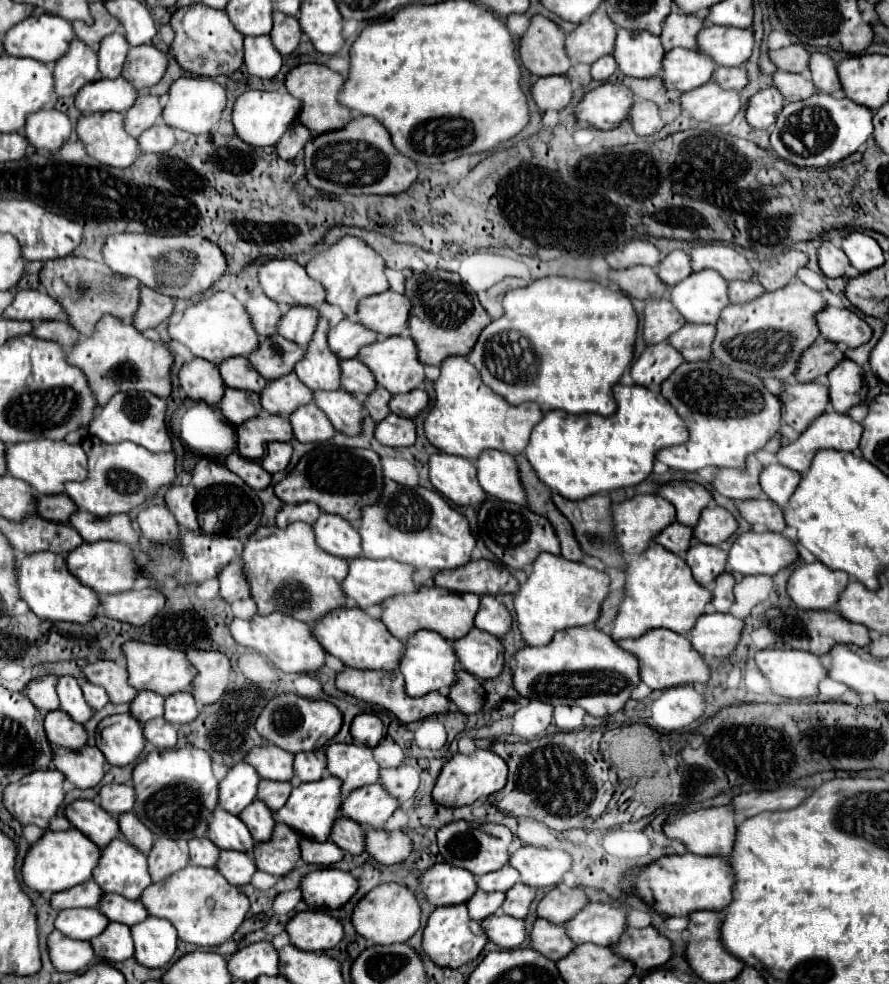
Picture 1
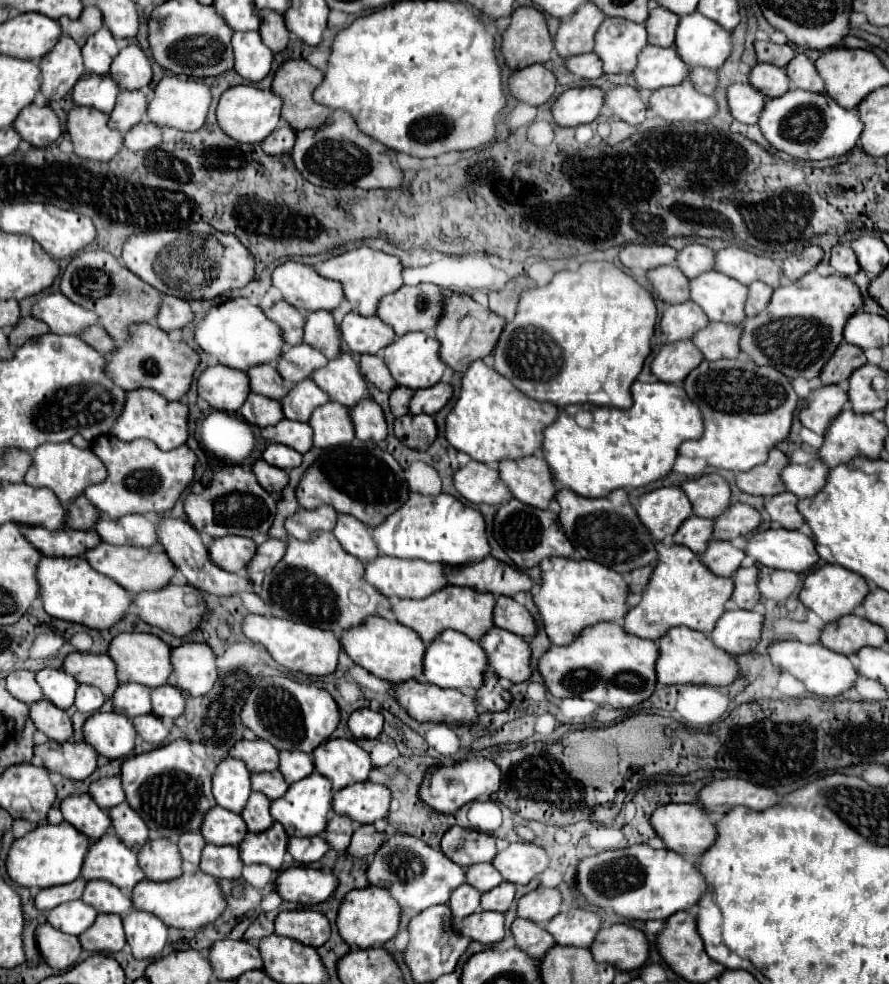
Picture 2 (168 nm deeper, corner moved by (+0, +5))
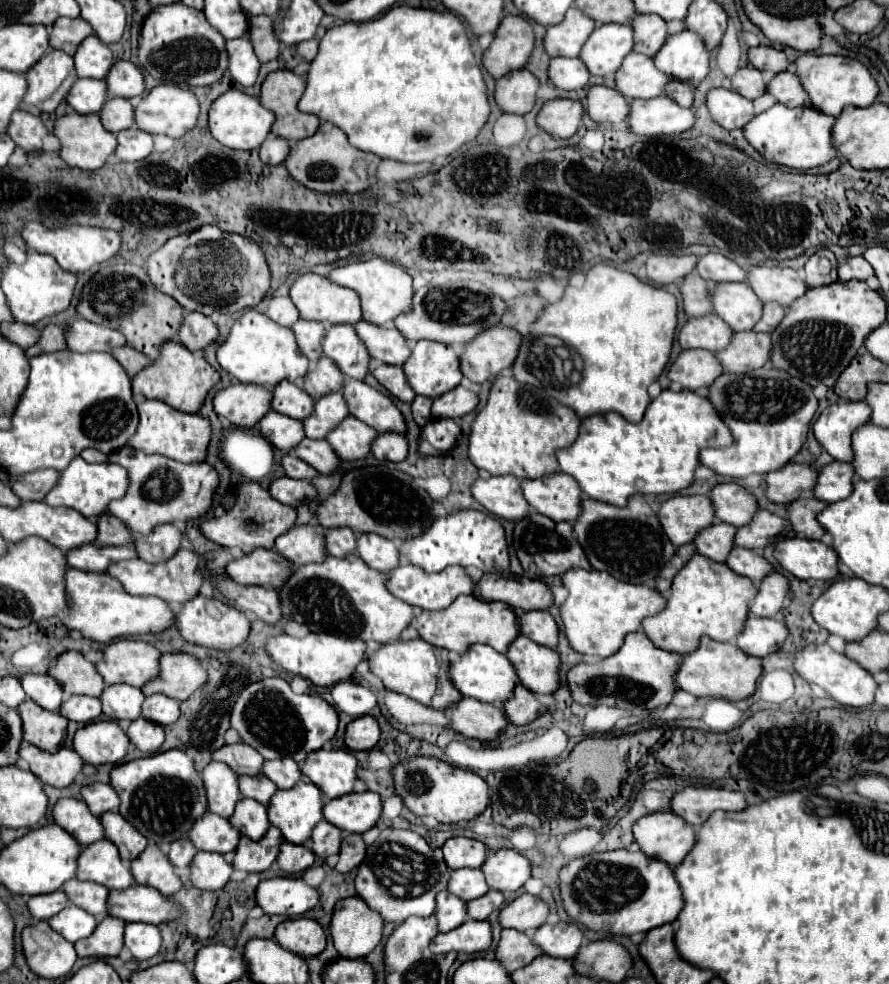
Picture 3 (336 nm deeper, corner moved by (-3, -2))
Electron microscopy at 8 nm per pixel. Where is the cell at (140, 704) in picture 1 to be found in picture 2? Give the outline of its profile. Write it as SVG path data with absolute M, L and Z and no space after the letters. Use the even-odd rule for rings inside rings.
M119 683L111 701L113 709L127 717L151 713L151 689L137 683Z

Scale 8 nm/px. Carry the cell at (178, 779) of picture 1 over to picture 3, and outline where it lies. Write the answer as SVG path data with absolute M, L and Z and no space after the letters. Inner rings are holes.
M168 750L148 758L124 762L110 772L110 784L114 786L114 790L122 800L120 814L152 842L174 842L180 838L188 838L188 830L192 830L192 822L196 822L196 818L202 818L208 812L204 782L194 768L194 760L184 750Z

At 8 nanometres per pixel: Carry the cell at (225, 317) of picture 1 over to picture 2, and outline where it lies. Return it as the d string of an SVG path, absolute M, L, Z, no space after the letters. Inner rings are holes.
M243 297L225 301L223 305L211 309L205 319L195 327L195 341L199 347L217 357L221 365L247 371L261 363L277 363L283 353L283 335L281 327L267 319L267 315L253 303Z

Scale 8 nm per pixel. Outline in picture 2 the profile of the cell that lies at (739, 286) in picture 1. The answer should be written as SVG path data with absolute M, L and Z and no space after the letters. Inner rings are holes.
M761 281L751 283L749 285L749 299L747 299L747 305L745 305L747 317L759 315L769 305L771 295L773 295L773 289L767 283L761 283Z

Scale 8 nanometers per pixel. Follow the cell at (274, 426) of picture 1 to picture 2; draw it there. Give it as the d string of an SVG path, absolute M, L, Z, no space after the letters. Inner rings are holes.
M283 419L275 427L267 427L261 431L261 437L269 443L287 445L299 453L307 453L313 447L313 431L307 423L297 423Z

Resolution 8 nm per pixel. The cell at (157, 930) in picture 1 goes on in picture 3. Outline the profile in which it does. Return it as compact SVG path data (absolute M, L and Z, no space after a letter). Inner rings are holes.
M144 922L126 924L124 944L138 962L144 962L160 952L162 936L160 930L152 924L144 924Z

